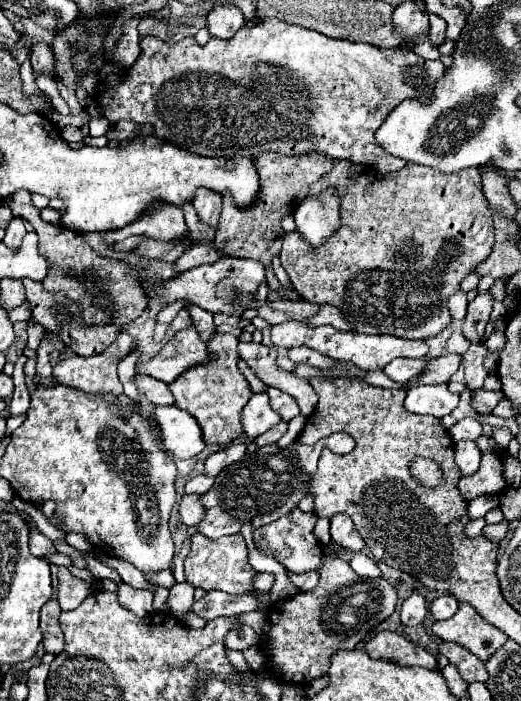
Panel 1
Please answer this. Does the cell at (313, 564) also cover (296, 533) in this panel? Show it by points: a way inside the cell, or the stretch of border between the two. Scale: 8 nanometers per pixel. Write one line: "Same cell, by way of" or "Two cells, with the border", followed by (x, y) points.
Same cell, by way of (300, 549)

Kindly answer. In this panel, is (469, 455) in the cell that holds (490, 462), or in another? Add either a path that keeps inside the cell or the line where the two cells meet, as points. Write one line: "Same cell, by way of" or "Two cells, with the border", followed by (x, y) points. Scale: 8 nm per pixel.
Two cells, with the border (462, 475), (471, 475), (473, 472), (476, 472), (479, 469), (482, 453)

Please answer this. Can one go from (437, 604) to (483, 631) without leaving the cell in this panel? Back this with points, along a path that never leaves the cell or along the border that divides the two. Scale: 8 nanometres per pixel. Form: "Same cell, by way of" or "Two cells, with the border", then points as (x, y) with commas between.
Two cells, with the border (436, 621), (443, 621), (452, 618), (457, 613), (460, 601)

